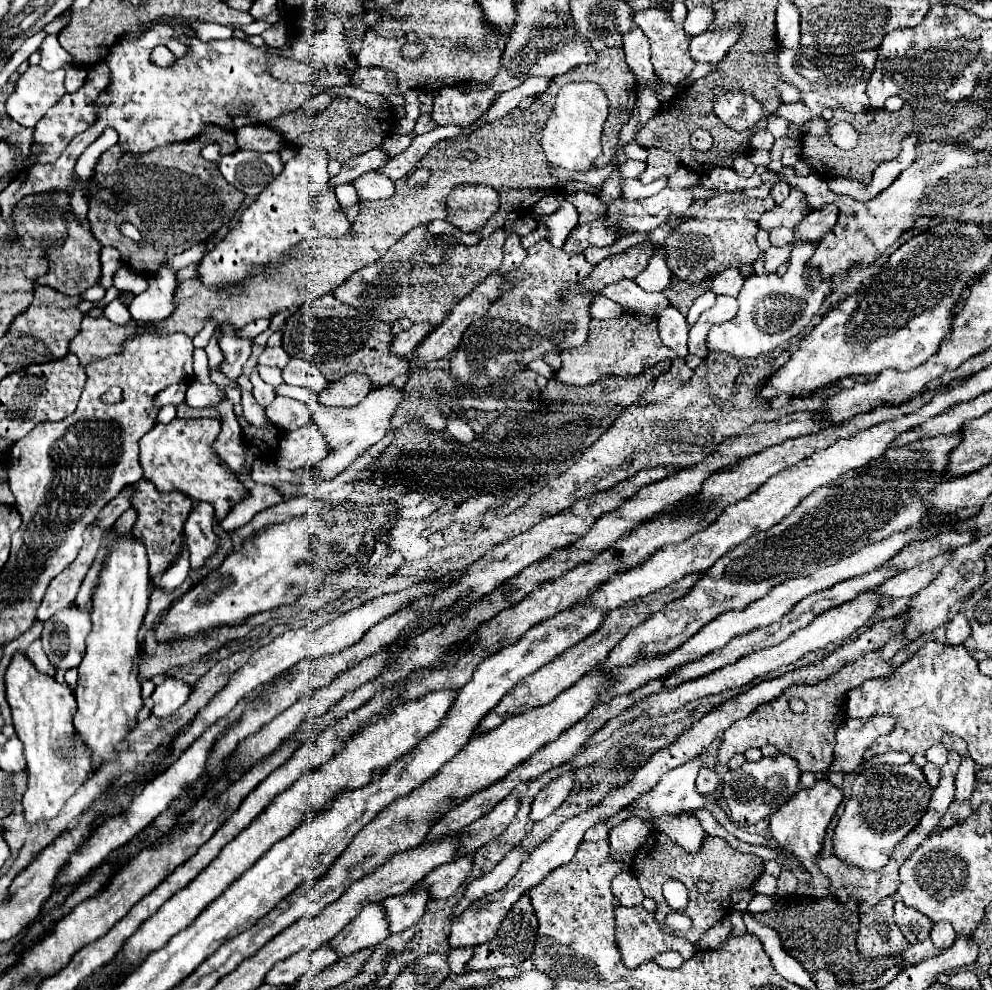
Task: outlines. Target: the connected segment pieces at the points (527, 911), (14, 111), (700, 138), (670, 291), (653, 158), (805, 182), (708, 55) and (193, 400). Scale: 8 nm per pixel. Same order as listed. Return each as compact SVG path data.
M522 895L522 899L518 899L518 903L514 903L514 907L510 909L510 913L506 915L502 927L498 929L498 935L484 943L478 945L474 951L474 957L468 961L468 971L482 971L482 969L498 969L504 965L518 965L524 959L528 959L532 955L534 943L536 943L536 915L534 909L530 905L530 897Z
M30 65L8 97L6 113L20 125L34 127L64 93L64 69L46 71L40 65Z
M694 131L692 137L690 137L690 143L694 149L710 149L712 147L712 135L708 131Z
M672 275L672 277L670 277L670 287L664 289L662 293L664 293L664 297L670 301L670 305L676 307L676 309L686 317L686 315L688 315L688 309L690 309L692 303L694 303L694 299L696 299L698 295L702 295L702 293L708 291L712 279L714 279L714 275L702 279L698 285L688 285L688 283L682 281L680 277Z
M648 149L646 165L650 167L650 181L654 181L654 179L658 179L662 175L670 177L672 173L676 173L680 169L680 159L674 157L672 153L668 153L668 151Z
M783 167L781 174L787 179L790 186L799 188L806 195L808 203L815 210L826 203L836 203L834 195L837 194L830 191L827 181L817 173L801 177L795 174L793 168Z
M740 23L704 31L690 41L690 51L696 61L720 61L728 53L728 49L740 39L740 35L742 35Z
M192 381L186 391L186 403L192 408L203 408L215 404L226 397L222 388L212 385L200 385L198 381Z

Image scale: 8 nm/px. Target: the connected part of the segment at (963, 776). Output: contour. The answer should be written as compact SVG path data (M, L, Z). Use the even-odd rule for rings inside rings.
M970 755L962 757L960 769L956 773L956 797L954 797L954 801L964 803L972 797L972 791L976 787L974 773L976 773L976 763L970 759Z

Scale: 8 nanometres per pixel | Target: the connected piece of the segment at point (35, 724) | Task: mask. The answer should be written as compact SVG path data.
M22 651L12 655L4 675L4 685L14 729L24 743L24 757L28 763L28 787L22 797L26 823L32 825L42 819L54 819L76 789L88 781L92 771L92 759L82 755L82 743L78 743L78 735L74 735L72 729L72 715L76 707L74 693L70 687L58 683L56 677L40 673Z

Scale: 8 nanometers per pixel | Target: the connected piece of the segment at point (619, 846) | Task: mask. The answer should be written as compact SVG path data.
M630 819L620 823L610 831L610 847L614 853L614 859L626 859L630 853L634 853L642 843L646 843L650 835L650 823L640 819Z

